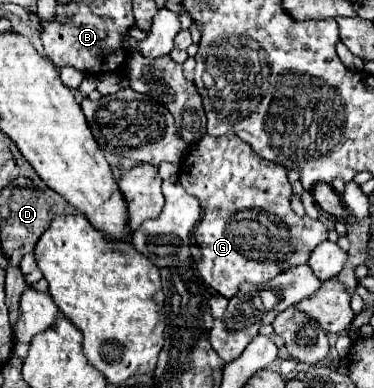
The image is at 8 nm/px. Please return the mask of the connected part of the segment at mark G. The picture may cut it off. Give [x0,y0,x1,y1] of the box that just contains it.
[179,134,327,298]

